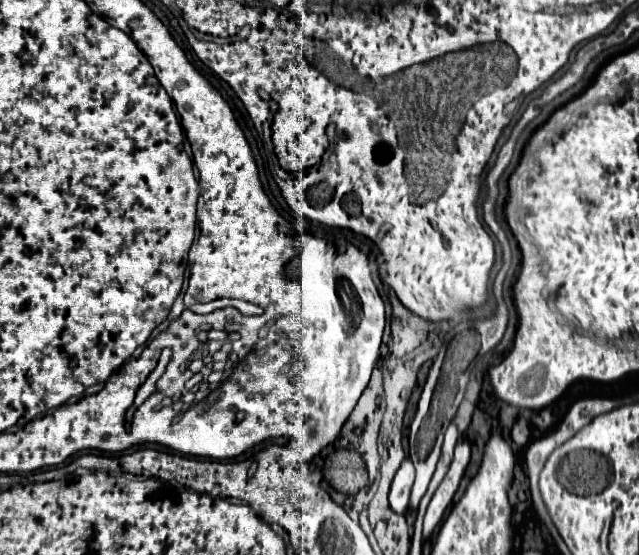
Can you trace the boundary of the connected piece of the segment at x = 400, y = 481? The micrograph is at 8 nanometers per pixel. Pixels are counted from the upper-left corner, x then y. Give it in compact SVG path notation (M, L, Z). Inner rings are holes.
M406 459L406 461L402 461L402 465L392 481L392 487L390 487L390 507L396 513L406 513L412 483L414 483L414 465L410 459Z

